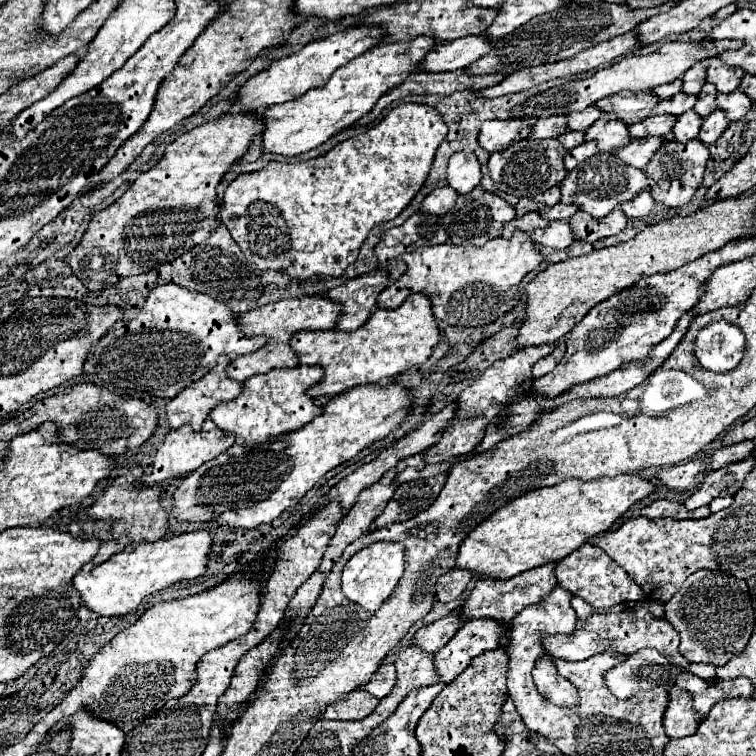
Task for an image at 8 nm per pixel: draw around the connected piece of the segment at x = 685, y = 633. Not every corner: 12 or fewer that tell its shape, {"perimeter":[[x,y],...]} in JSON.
{"perimeter":[[698,570],[666,602],[688,662],[724,666],[754,626],[748,586]]}

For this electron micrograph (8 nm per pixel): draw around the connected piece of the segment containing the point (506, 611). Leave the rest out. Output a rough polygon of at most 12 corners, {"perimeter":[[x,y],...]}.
{"perimeter":[[554,566],[510,580],[482,578],[458,608],[462,620],[512,618],[556,588]]}

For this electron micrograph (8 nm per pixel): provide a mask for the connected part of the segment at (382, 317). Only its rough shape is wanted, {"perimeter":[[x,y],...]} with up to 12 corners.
{"perimeter":[[424,294],[366,326],[296,332],[298,362],[322,366],[308,396],[336,396],[424,364],[438,320]]}

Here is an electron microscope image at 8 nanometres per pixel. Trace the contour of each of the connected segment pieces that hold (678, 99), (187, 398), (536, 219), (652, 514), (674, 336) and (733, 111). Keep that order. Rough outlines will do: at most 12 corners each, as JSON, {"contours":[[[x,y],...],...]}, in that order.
{"contours":[[[684,92],[654,106],[654,114],[684,114],[694,108],[696,96]],[[230,356],[166,404],[168,428],[198,432],[214,404],[236,398]],[[536,212],[512,220],[504,226],[502,236],[508,238],[514,230],[530,232],[542,226]],[[654,500],[642,510],[650,520],[658,518],[708,518],[708,506],[686,510],[676,500]],[[694,312],[678,320],[646,358],[626,362],[606,378],[594,378],[542,400],[548,412],[578,398],[620,396],[642,384],[680,344]],[[740,90],[718,94],[728,120],[742,118],[752,100]]]}

